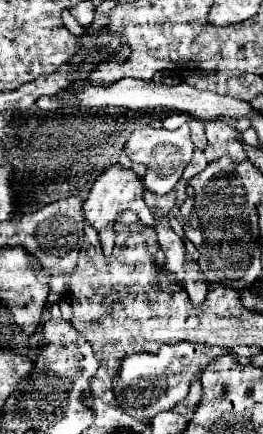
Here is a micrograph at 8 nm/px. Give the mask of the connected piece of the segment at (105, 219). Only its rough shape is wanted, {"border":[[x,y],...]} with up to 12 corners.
{"border":[[119,163],[103,171],[83,203],[103,253],[115,243],[113,223],[131,209],[143,225],[155,219],[143,181]]}

